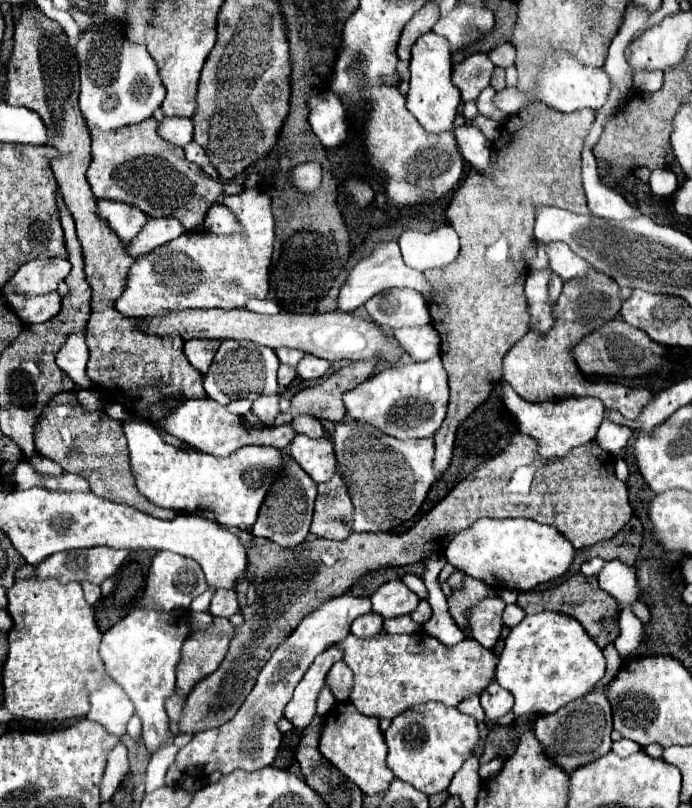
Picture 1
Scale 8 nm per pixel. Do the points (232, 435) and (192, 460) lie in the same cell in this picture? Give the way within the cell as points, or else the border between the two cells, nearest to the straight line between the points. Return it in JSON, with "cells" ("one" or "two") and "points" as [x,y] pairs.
{"cells":"two","points":[[184,446],[196,449],[201,453],[215,455],[215,457],[228,457],[236,453],[241,447],[253,445],[274,447],[286,452]]}

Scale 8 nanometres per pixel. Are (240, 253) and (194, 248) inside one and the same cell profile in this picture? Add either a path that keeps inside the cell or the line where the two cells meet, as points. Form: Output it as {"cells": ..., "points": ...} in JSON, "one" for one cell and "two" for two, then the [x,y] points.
{"cells":"one","points":[[215,259]]}

